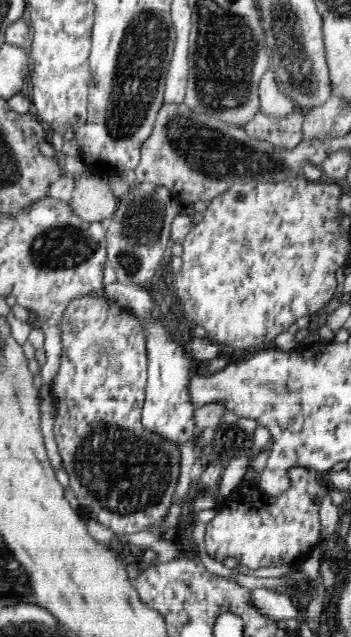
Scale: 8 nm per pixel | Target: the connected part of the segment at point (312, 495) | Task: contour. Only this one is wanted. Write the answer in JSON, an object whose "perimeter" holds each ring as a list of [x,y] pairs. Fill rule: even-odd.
{"perimeter":[[[291,467],[288,474],[291,478],[290,487],[279,497],[271,497],[260,489],[258,486],[260,475],[255,475],[253,479],[246,479],[246,476],[242,479],[231,497],[224,504],[218,505],[218,512],[206,525],[205,549],[209,557],[220,561],[234,557],[247,569],[261,569],[261,567],[275,567],[281,563],[299,563],[309,551],[319,545],[321,531],[319,507],[327,488],[321,484],[322,477],[314,470]]]}

